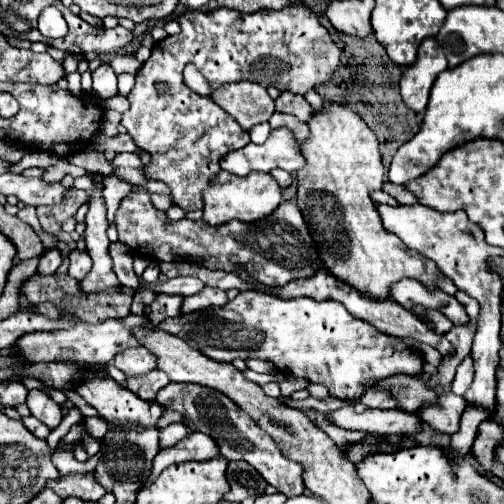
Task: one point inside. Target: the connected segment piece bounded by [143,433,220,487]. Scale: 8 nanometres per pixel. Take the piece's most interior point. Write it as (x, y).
(197, 447)

